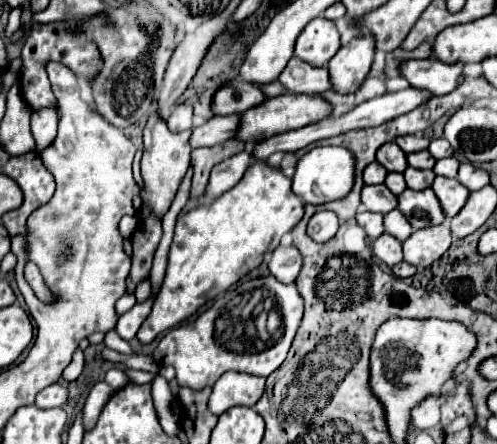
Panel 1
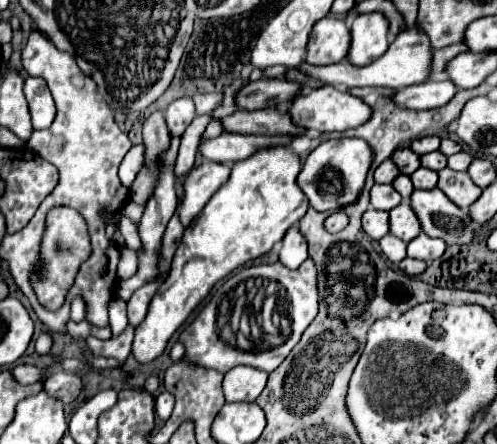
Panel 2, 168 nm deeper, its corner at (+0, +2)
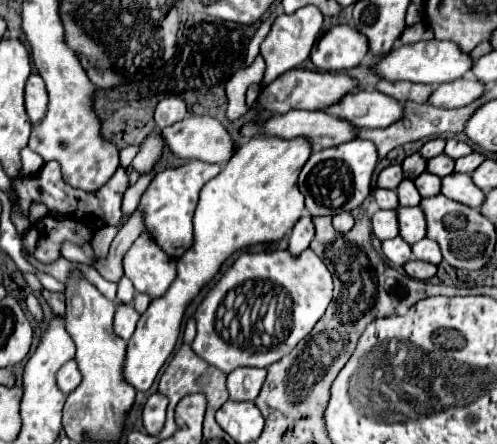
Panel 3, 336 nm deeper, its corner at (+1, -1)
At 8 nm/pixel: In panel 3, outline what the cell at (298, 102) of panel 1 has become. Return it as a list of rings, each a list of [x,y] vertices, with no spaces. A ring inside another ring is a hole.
[[[360,90],[344,96],[338,104],[326,108],[324,112],[344,118],[356,128],[384,128],[404,116],[404,104],[382,92]]]

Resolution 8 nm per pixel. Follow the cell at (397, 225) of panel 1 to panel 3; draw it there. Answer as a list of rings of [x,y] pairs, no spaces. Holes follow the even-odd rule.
[[[420,206],[414,208],[400,208],[398,210],[398,220],[400,220],[400,236],[408,244],[416,244],[426,236],[426,218]]]

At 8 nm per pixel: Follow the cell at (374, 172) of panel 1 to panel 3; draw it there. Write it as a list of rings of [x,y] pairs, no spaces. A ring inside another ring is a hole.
[[[394,164],[394,166],[388,166],[380,172],[378,176],[378,186],[380,188],[390,188],[390,190],[396,190],[398,184],[404,180],[404,174],[402,174],[402,166]]]

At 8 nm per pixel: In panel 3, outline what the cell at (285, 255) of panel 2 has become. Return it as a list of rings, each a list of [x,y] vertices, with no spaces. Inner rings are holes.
[[[304,214],[296,222],[296,226],[294,226],[292,234],[290,234],[290,246],[288,246],[288,250],[294,256],[298,256],[300,252],[304,252],[310,246],[310,240],[314,238],[314,232],[316,230],[314,230],[314,224],[312,224],[312,216],[310,214]]]

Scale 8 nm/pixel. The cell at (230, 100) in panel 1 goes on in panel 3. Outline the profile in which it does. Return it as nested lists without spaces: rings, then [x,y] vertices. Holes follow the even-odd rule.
[[[296,68],[278,76],[268,88],[262,88],[258,100],[264,110],[276,114],[284,114],[290,110],[324,110],[328,108],[328,104],[334,104],[334,100],[342,100],[348,92],[354,92],[356,86],[358,80],[350,78],[348,74],[328,74]]]

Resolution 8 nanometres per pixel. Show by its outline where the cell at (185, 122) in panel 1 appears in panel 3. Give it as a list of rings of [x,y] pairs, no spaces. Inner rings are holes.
[[[168,96],[168,98],[160,100],[154,110],[154,122],[158,128],[166,128],[174,122],[180,122],[186,116],[188,116],[186,104],[184,104],[184,100],[180,100],[176,96]]]

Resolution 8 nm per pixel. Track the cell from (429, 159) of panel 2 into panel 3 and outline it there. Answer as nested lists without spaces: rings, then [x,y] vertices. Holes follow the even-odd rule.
[[[440,154],[440,156],[432,158],[432,160],[428,160],[428,172],[436,174],[440,178],[452,174],[454,172],[454,158],[450,158],[446,154]]]

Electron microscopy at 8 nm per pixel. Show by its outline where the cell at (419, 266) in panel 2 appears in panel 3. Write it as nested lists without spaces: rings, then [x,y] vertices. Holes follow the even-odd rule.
[[[410,260],[406,266],[404,266],[406,274],[416,278],[416,280],[430,280],[436,272],[438,272],[438,266],[436,264],[428,264],[428,262],[418,262],[418,260]]]

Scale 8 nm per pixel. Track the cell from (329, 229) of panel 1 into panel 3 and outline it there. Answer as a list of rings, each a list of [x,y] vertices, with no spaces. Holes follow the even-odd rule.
[[[342,212],[342,214],[336,214],[334,216],[334,228],[338,230],[338,232],[348,232],[348,230],[352,230],[352,226],[354,226],[354,218],[352,218],[352,214],[350,212]]]

